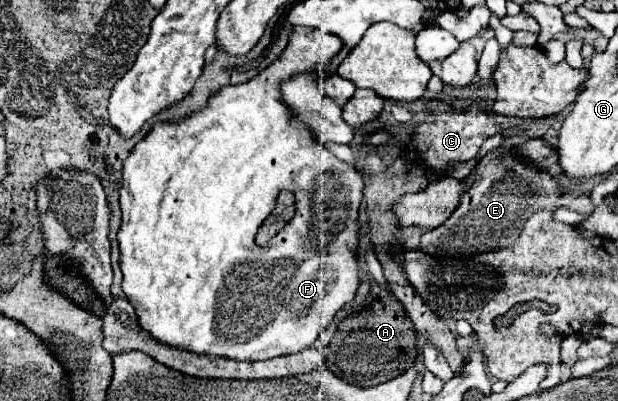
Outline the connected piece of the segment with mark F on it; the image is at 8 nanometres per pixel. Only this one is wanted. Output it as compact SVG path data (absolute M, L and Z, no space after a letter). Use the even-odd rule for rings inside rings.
M294 27L288 47L282 51L282 55L272 65L268 65L258 77L254 77L254 81L248 81L244 85L222 87L216 95L210 97L208 105L204 109L200 109L198 113L194 113L178 123L156 125L140 143L136 143L130 157L124 161L122 175L120 175L122 223L120 223L120 231L116 235L118 243L120 243L120 269L124 275L122 291L124 291L126 299L134 305L138 319L140 319L140 327L146 329L154 339L158 339L166 345L174 345L180 349L188 349L188 351L204 353L204 355L212 355L212 357L228 357L228 359L236 359L236 361L260 361L260 359L298 353L298 351L310 347L316 341L318 333L330 325L330 319L336 315L336 311L340 311L346 303L350 303L354 299L358 285L362 281L360 275L356 273L358 261L356 261L356 253L354 253L354 245L358 249L358 233L360 233L358 209L362 203L362 189L364 189L362 175L356 171L354 165L336 159L322 143L318 143L316 133L306 123L300 123L296 119L294 111L290 109L290 105L286 105L286 101L282 99L282 91L280 91L282 81L286 81L294 75L302 75L302 73L316 71L318 79L324 83L326 77L332 75L330 63L340 53L340 49L342 49L342 41L332 33L324 33L320 29L308 29L308 27ZM282 189L288 189L294 193L296 215L294 215L292 223L288 223L284 227L284 231L278 233L278 237L272 237L266 243L266 247L258 247L254 243L254 235L256 235L258 227L262 225L262 221L272 213L276 197Z

